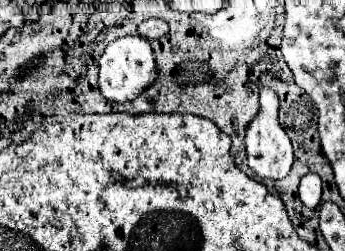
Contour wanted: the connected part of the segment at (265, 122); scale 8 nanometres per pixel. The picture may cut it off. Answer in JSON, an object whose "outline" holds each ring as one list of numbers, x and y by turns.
{"outline":[[269,88,261,90,261,106,255,116,255,120,247,126,245,130,245,148,247,148,247,164,249,168,259,176,259,178,269,178,269,180,281,180,289,174,291,164,293,164,293,148,287,132,281,128,277,120,277,108,279,100,277,94]]}

